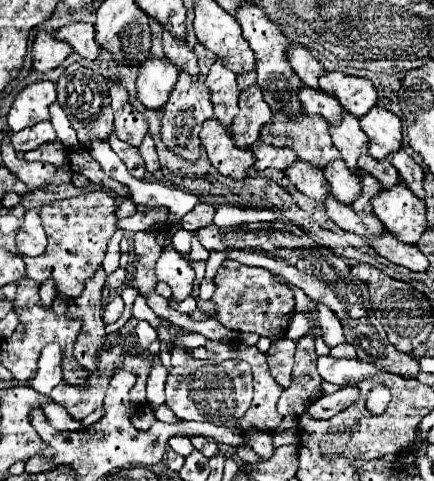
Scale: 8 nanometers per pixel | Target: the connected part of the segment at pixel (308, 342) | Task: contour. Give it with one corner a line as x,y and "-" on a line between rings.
306,334
299,340
295,351
295,364
292,370
292,384
280,394
278,400
278,412
282,416
294,414
300,416
302,404
306,400
316,400
314,397
320,396
322,388
322,378
316,370
316,352
314,352
314,334

